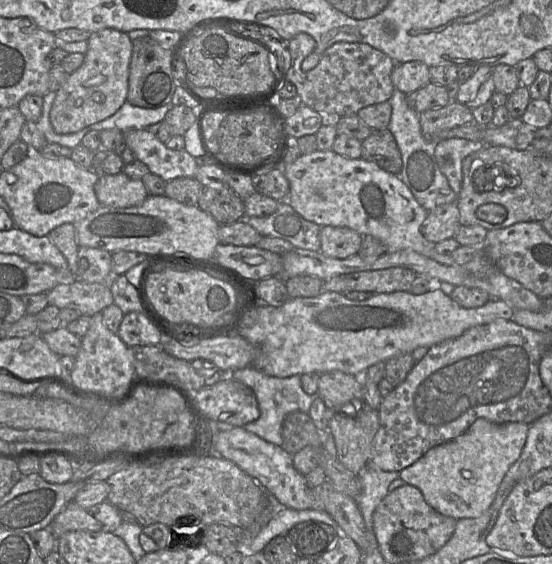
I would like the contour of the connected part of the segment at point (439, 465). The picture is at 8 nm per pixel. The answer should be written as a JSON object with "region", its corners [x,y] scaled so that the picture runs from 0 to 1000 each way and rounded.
{"region":[[[868,741],[822,778],[790,789],[723,835],[723,848],[755,863],[792,908],[822,920],[862,918],[889,895],[922,828],[942,809],[958,752],[893,750]]]}

